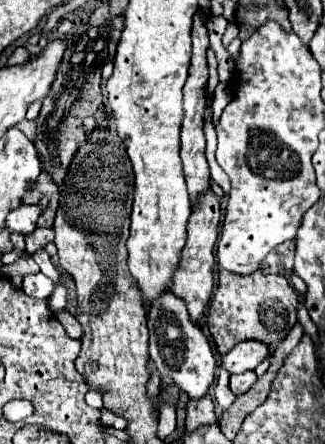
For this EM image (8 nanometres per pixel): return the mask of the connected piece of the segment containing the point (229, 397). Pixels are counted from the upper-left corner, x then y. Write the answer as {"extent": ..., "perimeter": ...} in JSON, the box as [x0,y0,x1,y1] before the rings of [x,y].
{"extent":[215,368,235,410],"perimeter":[[[221,368],[219,380],[215,384],[215,400],[223,410],[227,410],[235,402],[235,394],[229,388],[229,372],[225,368]]]}

